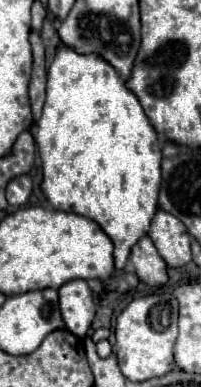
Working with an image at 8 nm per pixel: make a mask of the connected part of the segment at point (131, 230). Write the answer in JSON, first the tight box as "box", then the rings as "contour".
{"box":[29,47,161,271],"contour":[[[61,47],[47,73],[47,99],[41,119],[29,129],[41,155],[43,181],[41,191],[57,211],[77,213],[93,219],[113,241],[115,269],[123,271],[131,247],[147,235],[151,219],[157,213],[161,183],[161,147],[157,133],[143,113],[137,97],[127,91],[117,71],[97,59],[97,55],[79,55],[71,47]]]}

